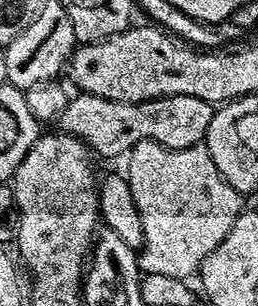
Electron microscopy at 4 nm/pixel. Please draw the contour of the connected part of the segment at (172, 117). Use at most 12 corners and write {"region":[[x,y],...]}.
{"region":[[76,93],[58,129],[103,158],[135,143],[198,145],[215,108],[195,95],[119,102]]}

